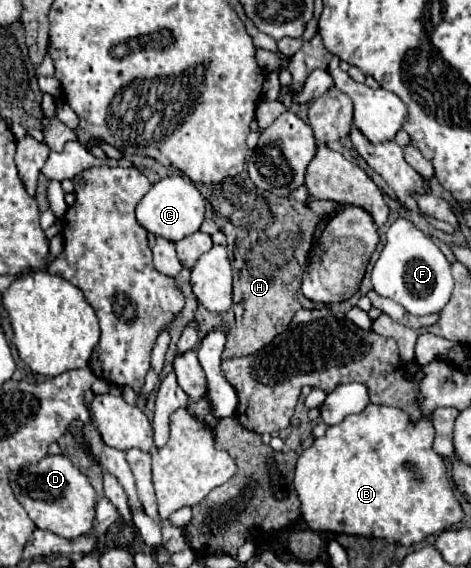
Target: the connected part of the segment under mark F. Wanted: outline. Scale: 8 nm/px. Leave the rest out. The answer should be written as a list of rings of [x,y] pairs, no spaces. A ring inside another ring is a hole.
[[[397,217],[387,233],[385,245],[373,265],[371,283],[377,295],[401,303],[411,315],[441,313],[453,291],[453,275],[449,261],[429,235],[413,225],[409,217]]]

